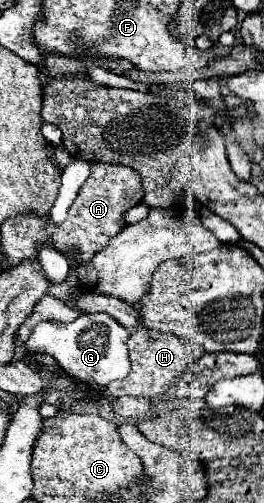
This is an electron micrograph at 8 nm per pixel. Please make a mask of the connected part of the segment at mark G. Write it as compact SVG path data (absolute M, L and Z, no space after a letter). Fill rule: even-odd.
M82 313L72 323L50 323L42 321L34 327L34 335L30 335L26 349L29 352L50 353L58 365L62 365L64 373L82 381L90 387L104 389L114 379L124 379L130 371L129 350L126 339L130 333L122 327L114 317L106 313Z

